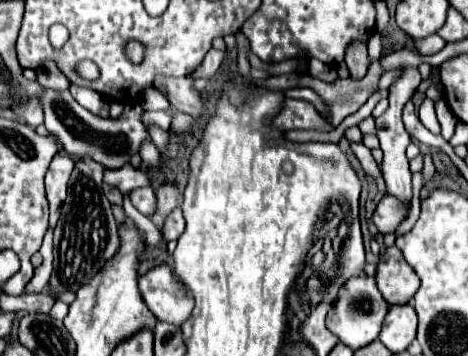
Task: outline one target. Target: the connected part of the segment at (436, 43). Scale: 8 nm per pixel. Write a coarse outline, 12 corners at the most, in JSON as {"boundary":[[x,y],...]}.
{"boundary":[[439,35],[415,41],[419,55],[435,55],[445,47]]}

